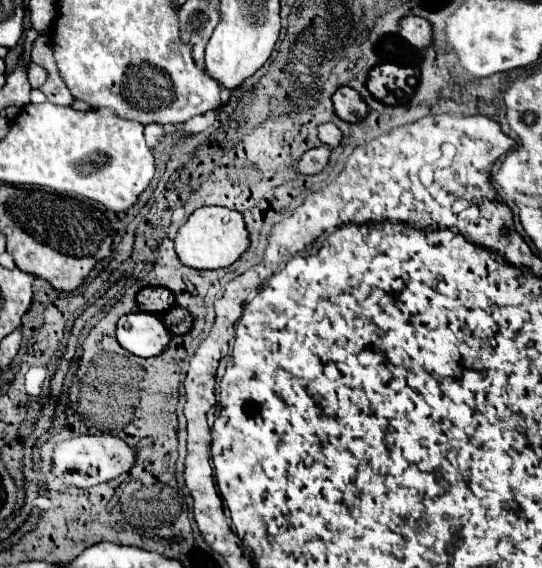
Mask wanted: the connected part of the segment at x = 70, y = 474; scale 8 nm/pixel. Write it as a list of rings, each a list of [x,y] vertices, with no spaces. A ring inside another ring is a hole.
[[[99,434],[99,436],[75,436],[55,444],[51,458],[51,476],[63,480],[65,484],[77,488],[91,488],[95,484],[117,478],[133,466],[133,450],[117,436]]]

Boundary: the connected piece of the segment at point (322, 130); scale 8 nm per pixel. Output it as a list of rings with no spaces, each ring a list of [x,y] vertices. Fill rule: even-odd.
[[[325,122],[319,126],[319,140],[331,148],[335,148],[341,140],[341,130],[333,122]]]

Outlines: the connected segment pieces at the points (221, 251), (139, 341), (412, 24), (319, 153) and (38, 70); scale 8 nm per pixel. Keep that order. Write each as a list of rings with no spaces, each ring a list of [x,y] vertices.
[[[201,206],[197,208],[189,220],[179,228],[175,236],[175,252],[185,266],[197,270],[215,270],[231,266],[249,246],[247,228],[243,222],[243,214],[221,208],[221,206]]]
[[[131,312],[117,322],[117,342],[127,352],[141,358],[159,356],[167,348],[169,338],[171,334],[163,328],[159,314]]]
[[[405,16],[399,20],[399,36],[415,48],[425,48],[431,44],[431,24],[419,16]]]
[[[327,146],[311,148],[305,154],[301,154],[301,158],[295,162],[293,168],[301,174],[317,174],[327,166],[327,158],[329,158],[329,148]]]
[[[35,63],[30,64],[30,69],[28,70],[28,80],[33,89],[40,88],[47,78],[46,71]]]

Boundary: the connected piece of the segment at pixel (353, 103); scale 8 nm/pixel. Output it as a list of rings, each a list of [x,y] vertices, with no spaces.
[[[341,86],[335,90],[333,108],[335,108],[335,114],[347,122],[359,122],[367,114],[367,104],[361,100],[359,92],[347,86]]]

